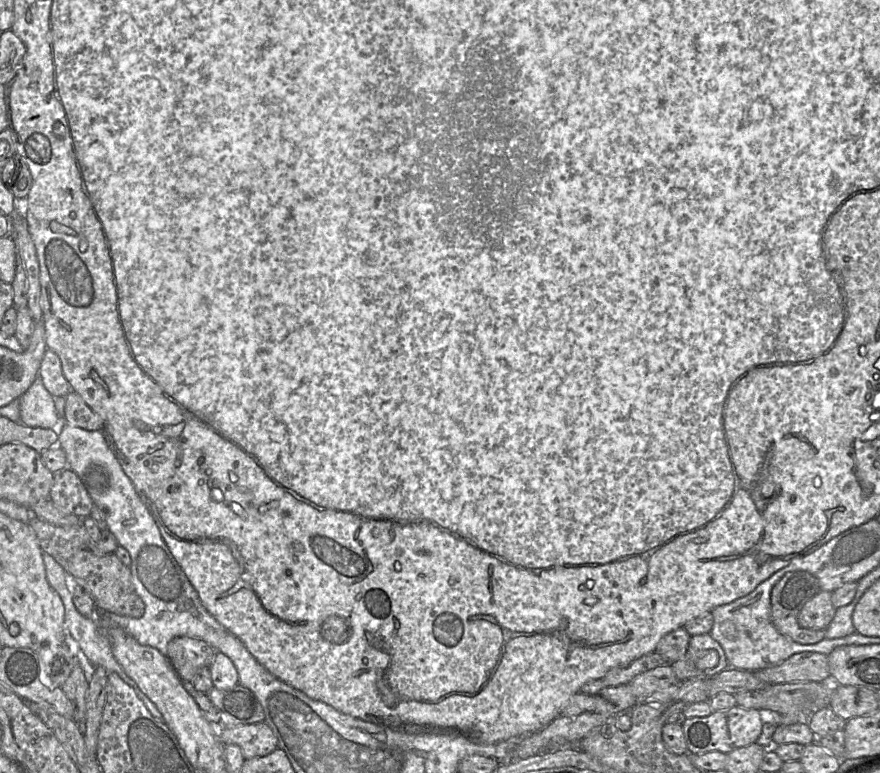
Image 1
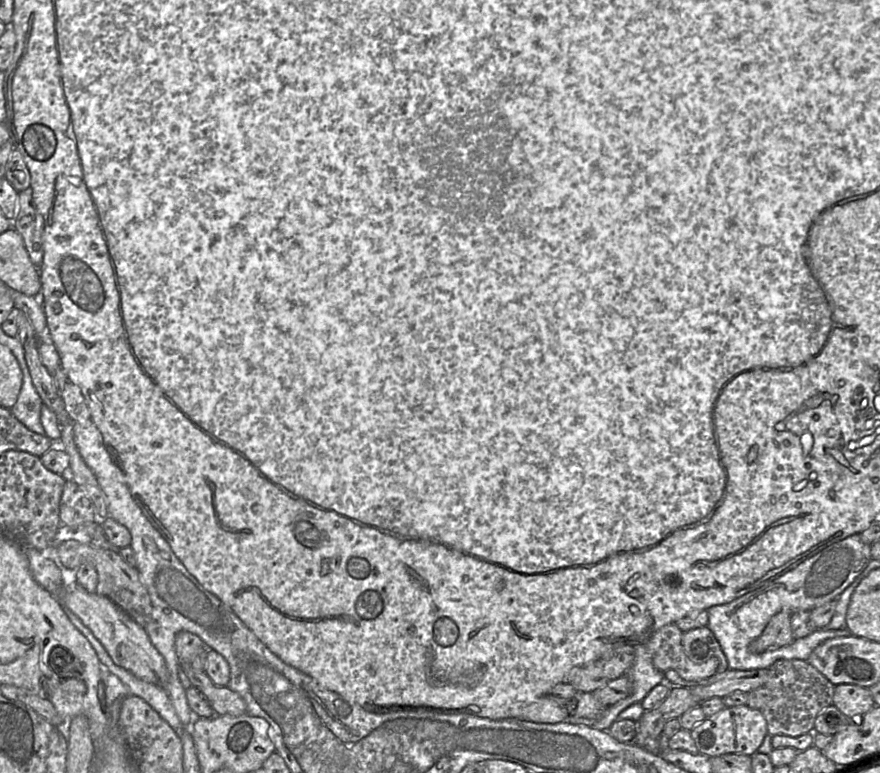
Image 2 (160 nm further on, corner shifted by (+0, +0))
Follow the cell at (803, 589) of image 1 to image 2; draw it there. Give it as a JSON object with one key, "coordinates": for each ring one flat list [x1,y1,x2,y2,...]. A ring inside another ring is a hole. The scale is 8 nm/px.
{"coordinates":[[787,611,775,614,766,625,762,634,751,642,749,646,750,651,760,654,794,642,795,638,791,628,792,614]]}

